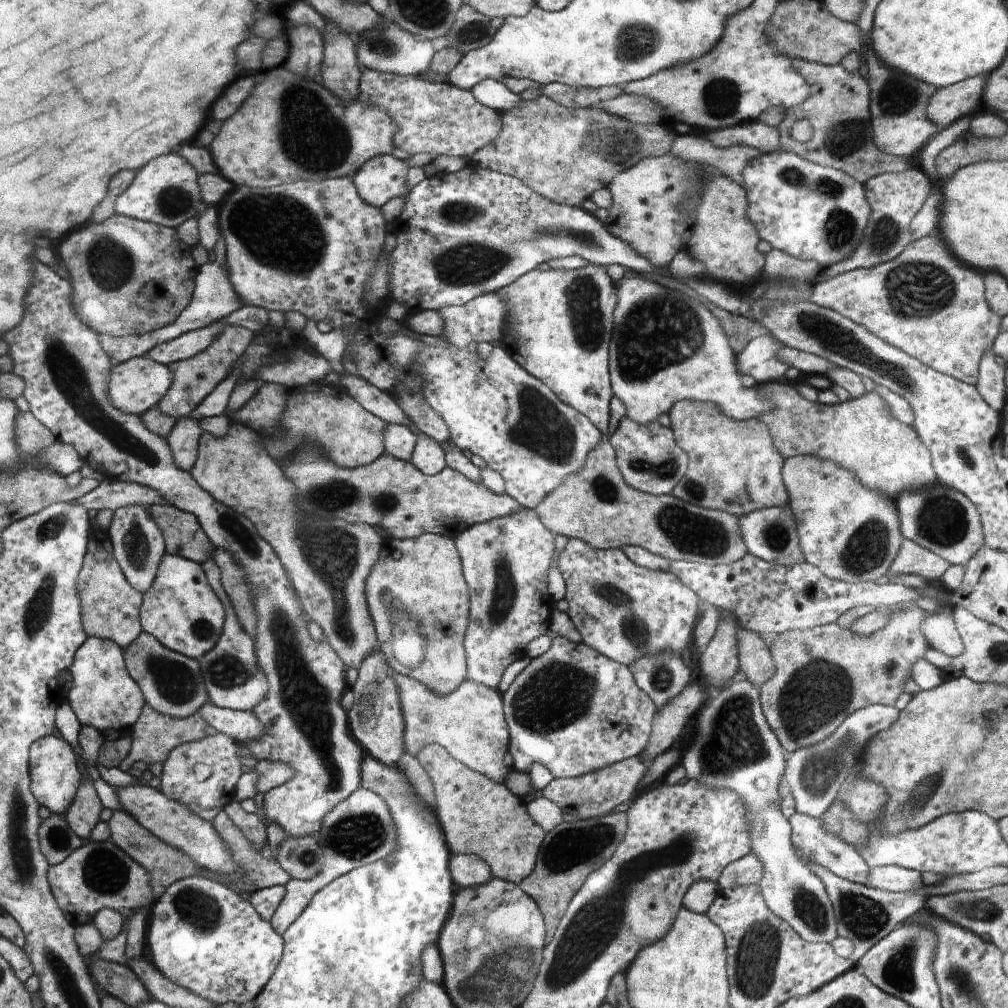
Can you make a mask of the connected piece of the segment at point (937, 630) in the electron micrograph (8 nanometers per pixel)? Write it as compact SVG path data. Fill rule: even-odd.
M939 603L941 608L927 618L921 629L932 649L939 650L950 657L958 657L964 652L965 646L960 636L959 627L955 624L954 608Z

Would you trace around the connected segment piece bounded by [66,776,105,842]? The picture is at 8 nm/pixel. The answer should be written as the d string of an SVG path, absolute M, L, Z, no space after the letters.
M85 776L77 801L72 805L71 812L66 814L66 818L83 839L91 842L94 829L103 820L104 809L94 781L90 777L89 782Z

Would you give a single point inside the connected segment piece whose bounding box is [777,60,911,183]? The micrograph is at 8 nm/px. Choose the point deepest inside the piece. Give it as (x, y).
(838, 109)

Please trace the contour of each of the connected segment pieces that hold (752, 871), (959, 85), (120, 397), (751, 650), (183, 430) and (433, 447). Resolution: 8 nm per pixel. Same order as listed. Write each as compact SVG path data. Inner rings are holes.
M755 852L731 862L724 868L717 880L720 888L727 889L736 886L756 885L763 877L762 861Z
M976 76L938 88L929 101L928 118L942 129L965 116L973 117L972 112L980 104L985 83L984 76Z
M144 355L125 363L115 364L111 374L109 395L115 407L118 407L123 413L143 415L162 402L164 396L171 392L172 385L176 380L177 374L172 366Z
M739 626L737 647L739 650L739 675L760 690L761 686L766 681L770 681L777 673L776 662L771 657L769 646L757 632L746 631Z
M192 416L182 417L169 436L175 459L184 470L191 471L199 459L201 438L206 431L200 421Z
M412 424L412 430L413 433L416 434L417 436L417 444L416 444L416 450L413 453L413 457L411 458L410 461L412 461L425 475L435 475L440 473L444 468L447 468L447 459L446 459L446 452L443 450L443 447L439 445L435 440L432 440L430 437L418 432L416 430L416 426L413 426Z

